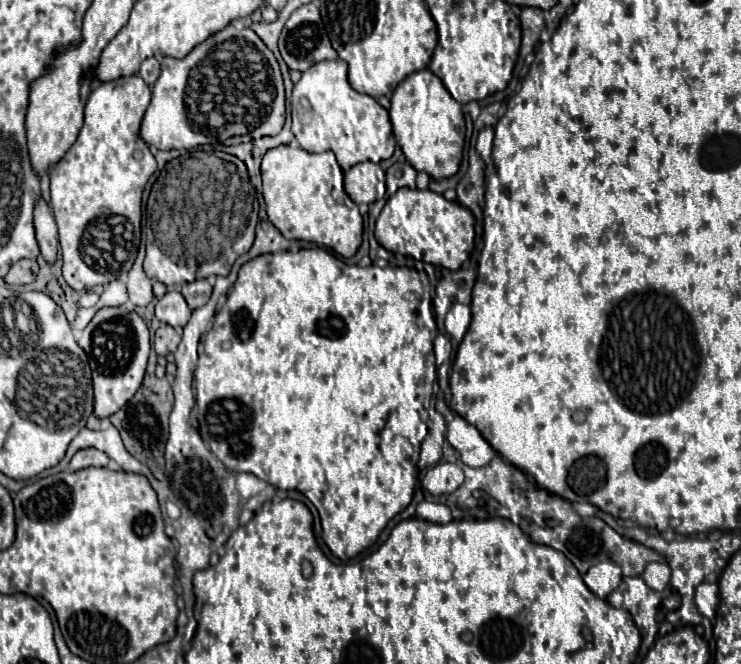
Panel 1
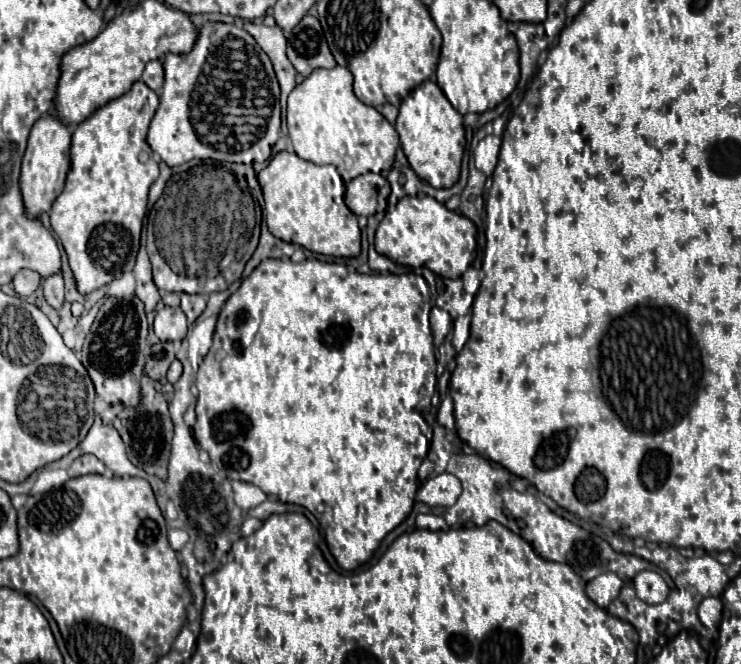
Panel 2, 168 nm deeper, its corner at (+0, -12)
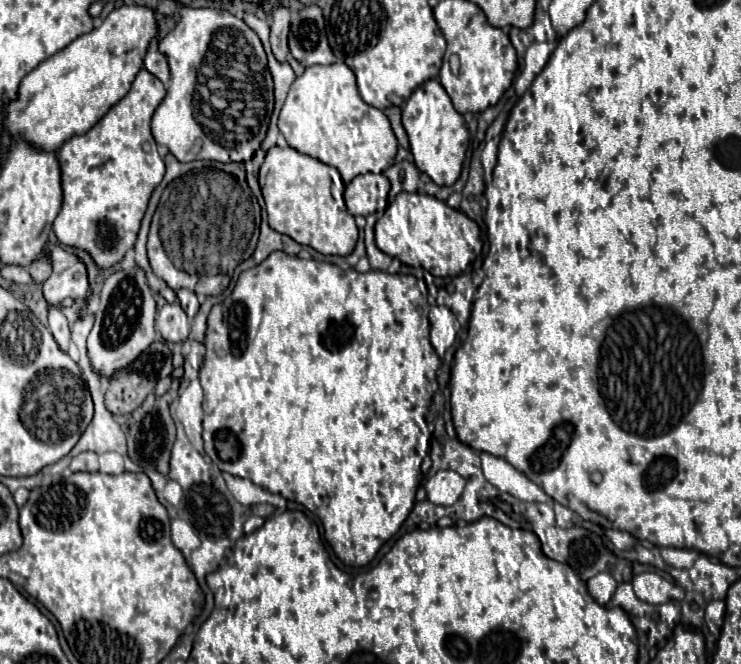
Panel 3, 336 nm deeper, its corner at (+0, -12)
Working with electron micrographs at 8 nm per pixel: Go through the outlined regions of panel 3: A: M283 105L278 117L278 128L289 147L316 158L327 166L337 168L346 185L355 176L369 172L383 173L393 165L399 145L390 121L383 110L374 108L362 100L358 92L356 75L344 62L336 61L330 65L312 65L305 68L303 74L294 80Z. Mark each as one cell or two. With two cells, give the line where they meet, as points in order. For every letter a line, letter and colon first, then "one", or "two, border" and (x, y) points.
A: one

